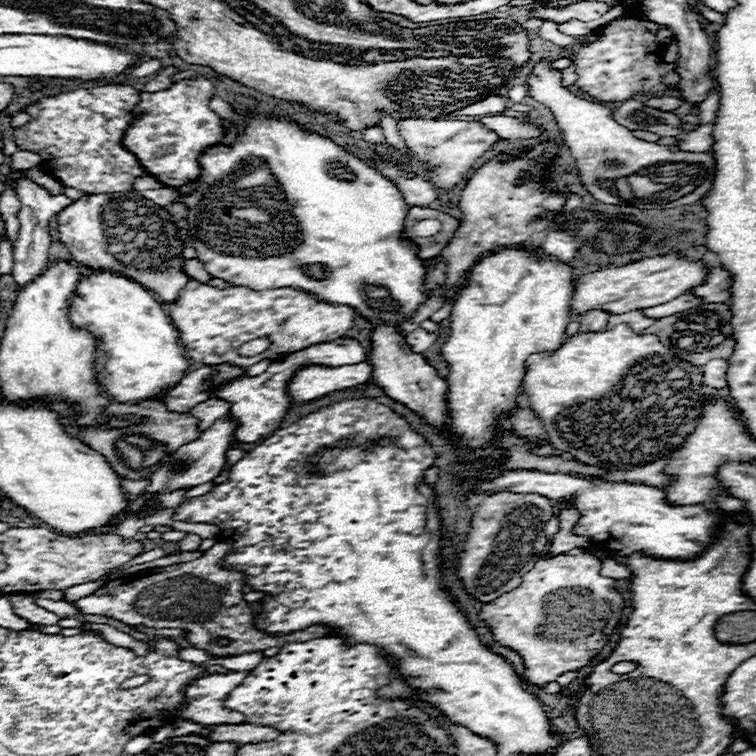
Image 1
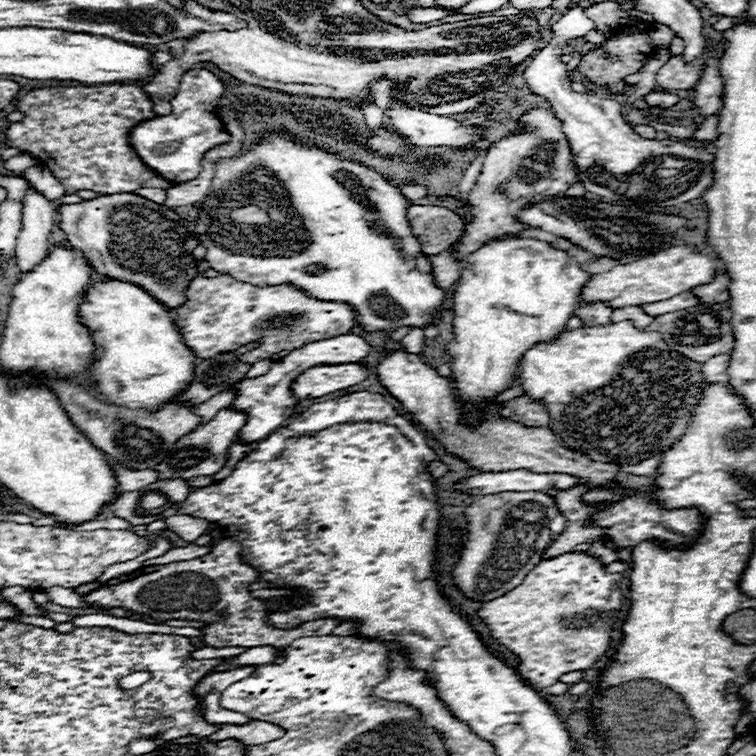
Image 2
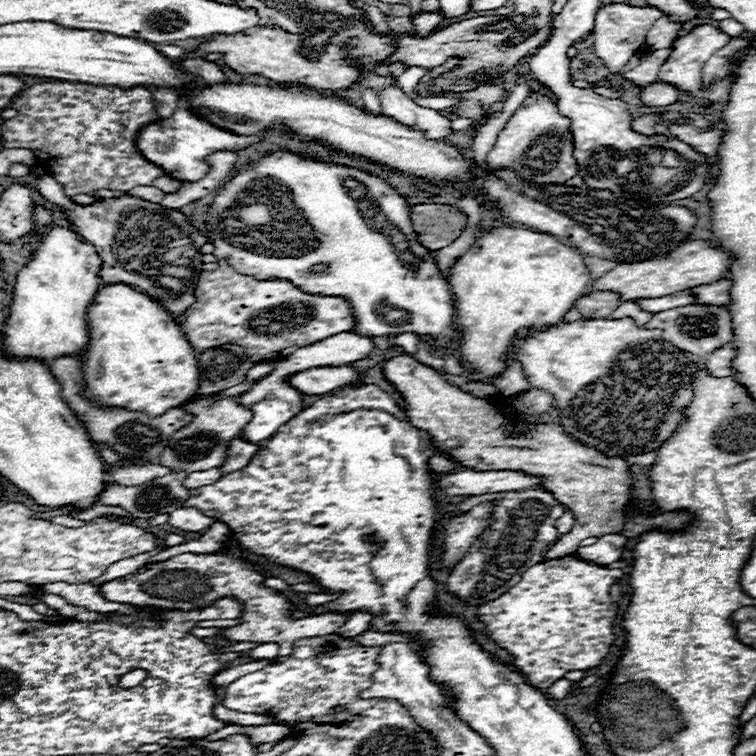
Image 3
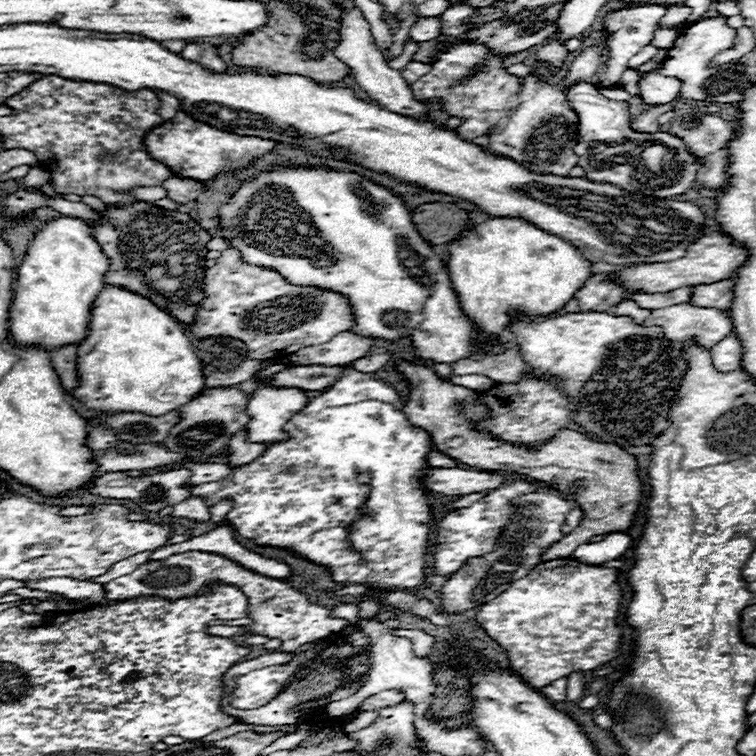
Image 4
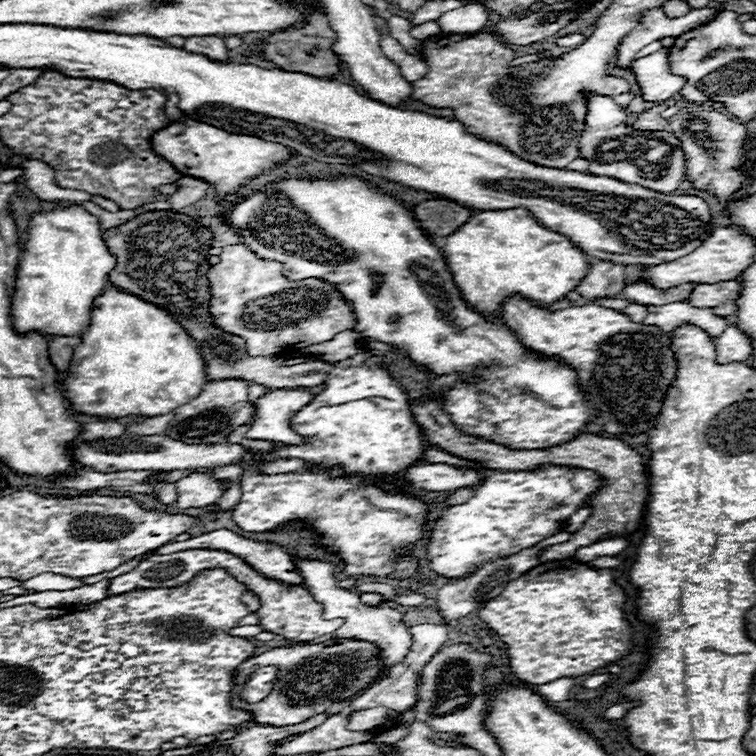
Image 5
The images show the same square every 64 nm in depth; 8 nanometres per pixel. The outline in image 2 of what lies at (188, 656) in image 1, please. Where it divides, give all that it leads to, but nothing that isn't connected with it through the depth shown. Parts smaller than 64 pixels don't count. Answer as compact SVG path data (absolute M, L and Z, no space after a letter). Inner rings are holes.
M198 648L190 656L194 660L210 660L210 658L232 658L244 652L246 648Z

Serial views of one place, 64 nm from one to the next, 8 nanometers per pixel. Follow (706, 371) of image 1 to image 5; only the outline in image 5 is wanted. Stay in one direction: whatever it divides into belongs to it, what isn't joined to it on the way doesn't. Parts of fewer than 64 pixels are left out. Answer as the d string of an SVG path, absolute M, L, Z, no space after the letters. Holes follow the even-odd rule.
M730 324L720 338L714 340L716 348L716 362L718 364L732 364L732 362L746 362L752 354L750 338L744 336L736 324Z

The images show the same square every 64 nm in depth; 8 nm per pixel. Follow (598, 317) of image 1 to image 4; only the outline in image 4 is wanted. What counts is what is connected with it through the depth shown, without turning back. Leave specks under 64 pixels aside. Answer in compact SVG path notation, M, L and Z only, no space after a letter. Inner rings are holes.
M598 274L588 278L576 298L582 312L608 312L610 306L618 306L624 300L624 290L614 282L606 282L606 274Z

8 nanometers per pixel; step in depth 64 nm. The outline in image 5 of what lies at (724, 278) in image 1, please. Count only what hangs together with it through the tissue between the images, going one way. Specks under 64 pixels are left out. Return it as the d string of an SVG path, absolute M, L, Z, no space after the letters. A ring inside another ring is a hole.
M736 280L718 284L696 284L688 302L696 308L712 308L720 316L736 314L736 298L740 294L740 284Z

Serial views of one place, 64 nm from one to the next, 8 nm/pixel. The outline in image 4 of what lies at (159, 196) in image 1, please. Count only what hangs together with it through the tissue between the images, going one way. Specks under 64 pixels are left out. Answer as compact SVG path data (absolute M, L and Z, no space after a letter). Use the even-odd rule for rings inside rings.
M138 186L132 190L132 194L138 198L138 200L146 200L146 202L156 202L156 200L162 200L166 198L166 190L160 188L160 186Z

